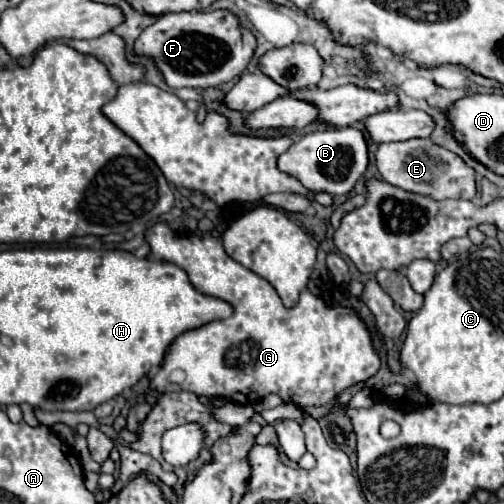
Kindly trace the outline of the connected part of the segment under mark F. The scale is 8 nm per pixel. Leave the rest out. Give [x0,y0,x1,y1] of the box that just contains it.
[134,11,256,87]

